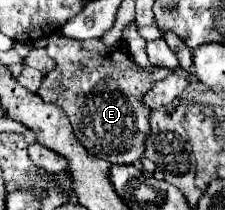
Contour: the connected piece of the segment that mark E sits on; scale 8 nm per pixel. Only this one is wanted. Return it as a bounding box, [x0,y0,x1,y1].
[38,33,152,165]

